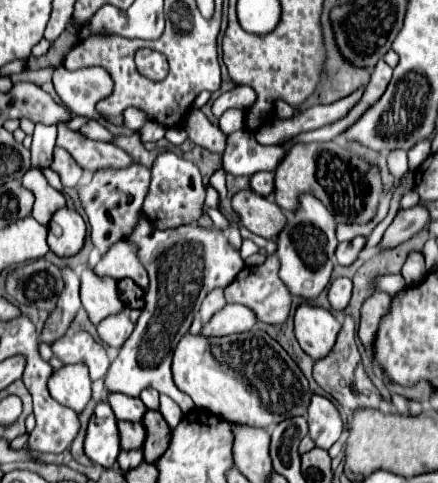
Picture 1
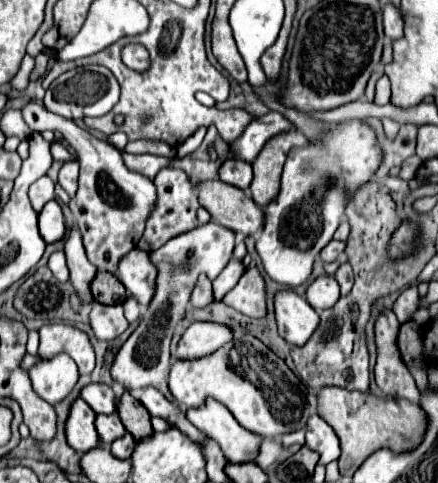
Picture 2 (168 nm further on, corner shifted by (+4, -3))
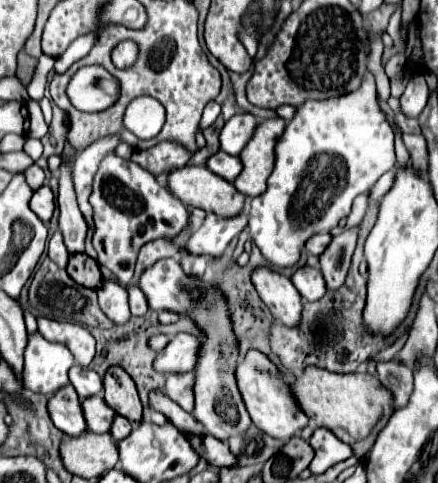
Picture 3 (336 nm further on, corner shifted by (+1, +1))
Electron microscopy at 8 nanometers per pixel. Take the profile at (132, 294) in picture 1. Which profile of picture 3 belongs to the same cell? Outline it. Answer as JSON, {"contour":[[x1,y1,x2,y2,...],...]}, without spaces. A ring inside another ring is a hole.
{"contour":[[77,254,77,256,69,256,69,266,67,266,69,276,73,276,73,280,85,288,97,290,103,286,103,274,99,270,99,264,87,256,87,254]]}

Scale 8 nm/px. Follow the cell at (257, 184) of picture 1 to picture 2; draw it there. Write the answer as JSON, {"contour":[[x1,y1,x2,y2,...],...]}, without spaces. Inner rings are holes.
{"contour":[[228,158,220,164,218,176,222,182,246,190,252,182,252,166,240,158]]}

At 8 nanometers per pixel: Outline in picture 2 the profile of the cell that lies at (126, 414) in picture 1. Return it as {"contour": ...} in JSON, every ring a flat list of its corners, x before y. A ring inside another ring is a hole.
{"contour":[[88,384,80,390,80,398,88,402,94,412,114,414,116,412,116,394,108,384]]}

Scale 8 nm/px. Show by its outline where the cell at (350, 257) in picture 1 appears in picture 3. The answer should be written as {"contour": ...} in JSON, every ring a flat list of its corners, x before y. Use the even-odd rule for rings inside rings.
{"contour":[[317,234,317,236,311,236,309,238,309,244,305,244,305,248,311,252,311,254,315,254,315,256,321,256,323,252,325,252,325,248,331,244,331,234]]}

